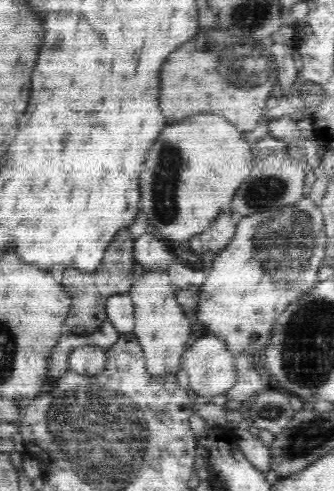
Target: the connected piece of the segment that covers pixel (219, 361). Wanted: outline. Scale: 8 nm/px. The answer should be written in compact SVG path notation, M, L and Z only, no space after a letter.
M207 333L193 338L190 349L183 357L183 366L189 377L189 387L196 393L196 399L221 400L223 395L237 382L237 371L234 367L234 355L227 351L222 340Z

